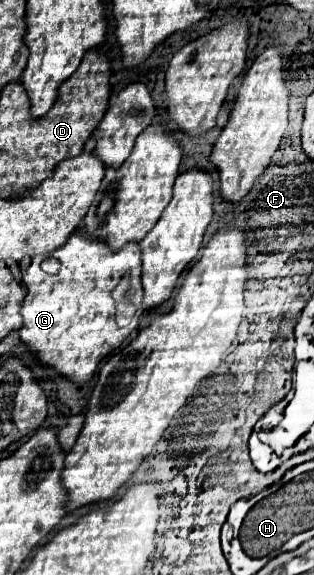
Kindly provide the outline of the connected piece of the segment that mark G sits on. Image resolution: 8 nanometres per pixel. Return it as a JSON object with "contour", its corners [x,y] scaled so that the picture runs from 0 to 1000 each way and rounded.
{"contour":[[[245,398],[226,409],[226,419],[213,419],[188,437],[175,437],[153,449],[124,443],[99,454],[86,475],[73,478],[73,496],[86,499],[86,513],[67,527],[67,548],[73,548],[73,569],[61,572],[61,590],[86,603],[92,614],[118,617],[118,628],[137,638],[175,642],[188,652],[232,666],[277,666],[296,659],[309,635],[366,610],[436,569],[436,551],[404,569],[373,569],[366,562],[366,520],[360,503],[385,492],[385,485],[411,485],[411,506],[404,517],[443,534],[455,520],[455,496],[449,496],[449,464],[443,464],[443,430],[436,423],[411,423],[392,430],[392,437],[360,440],[334,423],[283,416]]]}

